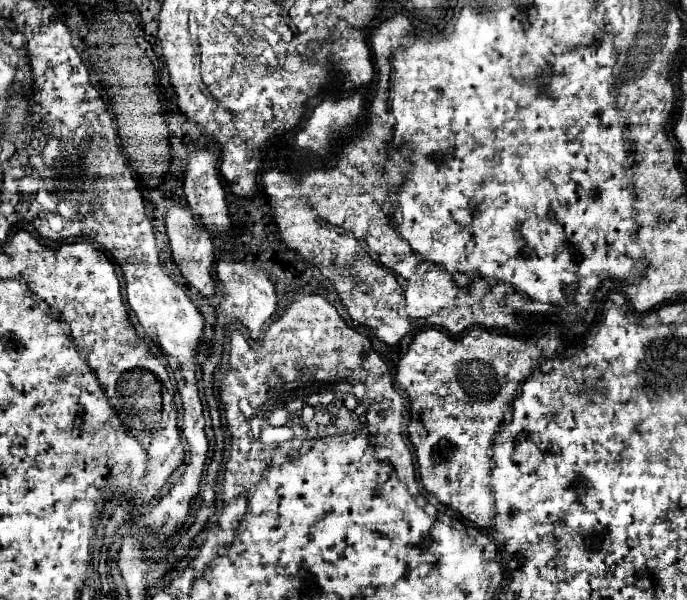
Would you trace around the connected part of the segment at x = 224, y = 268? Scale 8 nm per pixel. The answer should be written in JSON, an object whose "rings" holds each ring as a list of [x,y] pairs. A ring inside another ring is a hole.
{"rings":[[[222,259],[216,265],[218,281],[220,281],[220,291],[224,295],[220,307],[218,307],[218,323],[222,327],[232,325],[234,321],[242,323],[248,329],[250,339],[258,341],[260,339],[260,329],[262,325],[276,313],[276,291],[274,285],[268,281],[266,273],[254,265],[248,265],[244,261],[230,261]]]}

